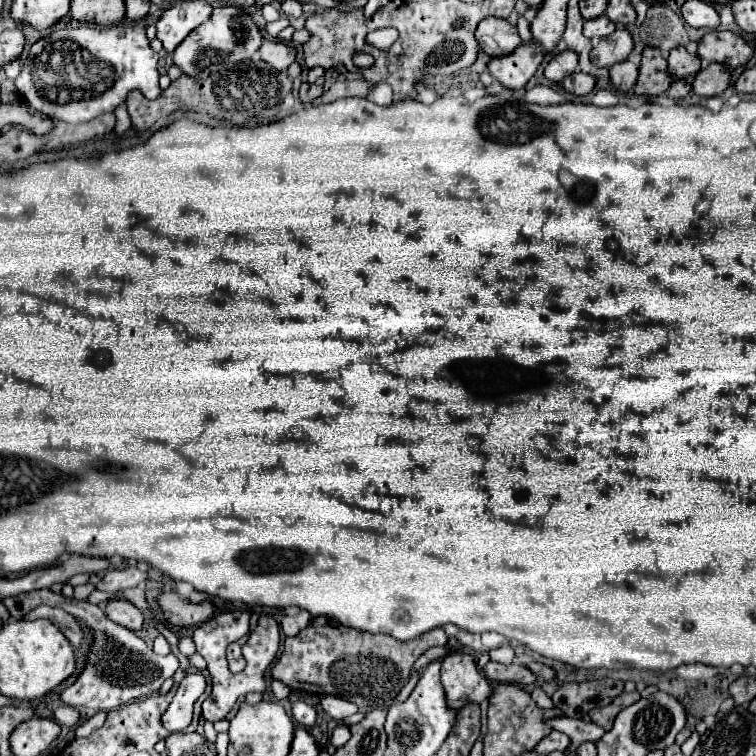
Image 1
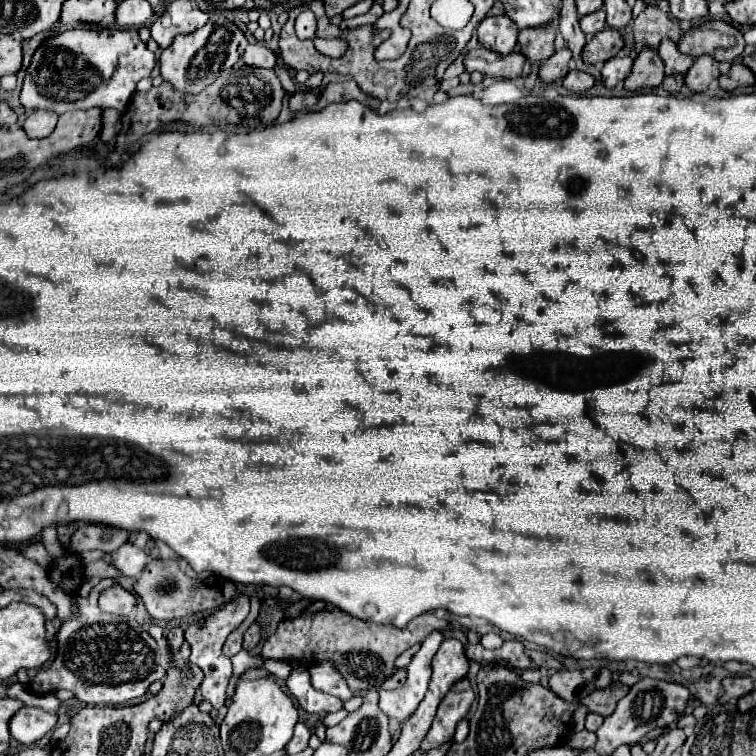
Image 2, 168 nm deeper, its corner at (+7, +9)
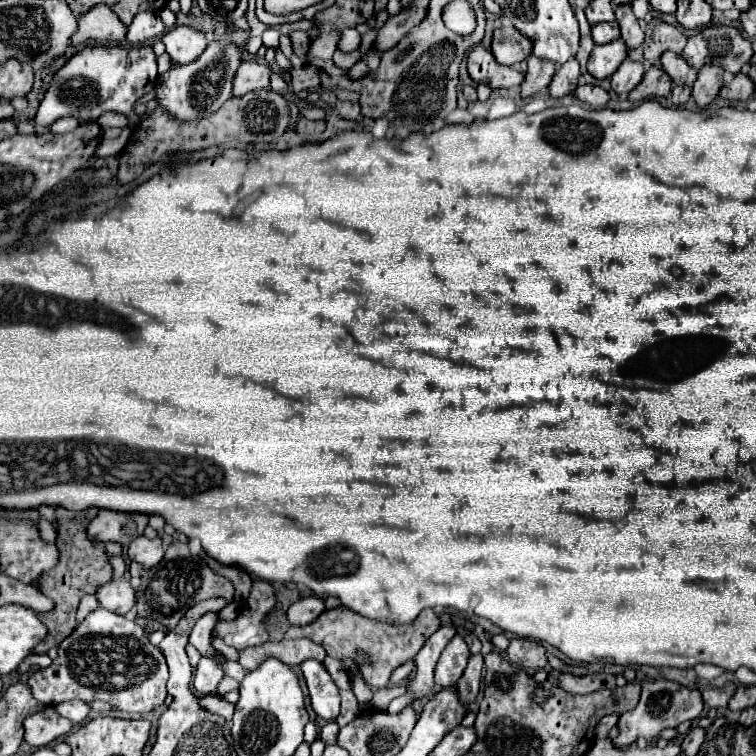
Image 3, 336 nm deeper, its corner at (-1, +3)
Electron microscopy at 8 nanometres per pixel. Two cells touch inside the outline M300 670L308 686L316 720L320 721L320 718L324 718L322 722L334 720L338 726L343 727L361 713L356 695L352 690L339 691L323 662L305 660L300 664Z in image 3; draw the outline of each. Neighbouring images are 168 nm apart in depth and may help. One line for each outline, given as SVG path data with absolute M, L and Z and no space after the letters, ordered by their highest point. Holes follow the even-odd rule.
M313 659L305 660L300 664L300 670L308 686L316 720L320 721L320 718L324 718L322 722L335 721L341 709L341 695L323 662Z
M341 690L341 709L339 715L336 717L335 722L338 726L343 727L349 724L358 714L361 713L358 699L353 694L352 690Z

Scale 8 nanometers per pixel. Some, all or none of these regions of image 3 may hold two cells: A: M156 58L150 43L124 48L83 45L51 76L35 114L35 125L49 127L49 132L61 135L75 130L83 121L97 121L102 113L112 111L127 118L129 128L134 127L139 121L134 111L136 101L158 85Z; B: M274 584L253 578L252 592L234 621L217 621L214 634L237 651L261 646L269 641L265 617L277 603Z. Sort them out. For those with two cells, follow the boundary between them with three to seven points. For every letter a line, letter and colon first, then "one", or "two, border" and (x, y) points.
A: two, border (81, 122), (75, 117), (66, 116), (58, 118), (48, 126)
B: one

